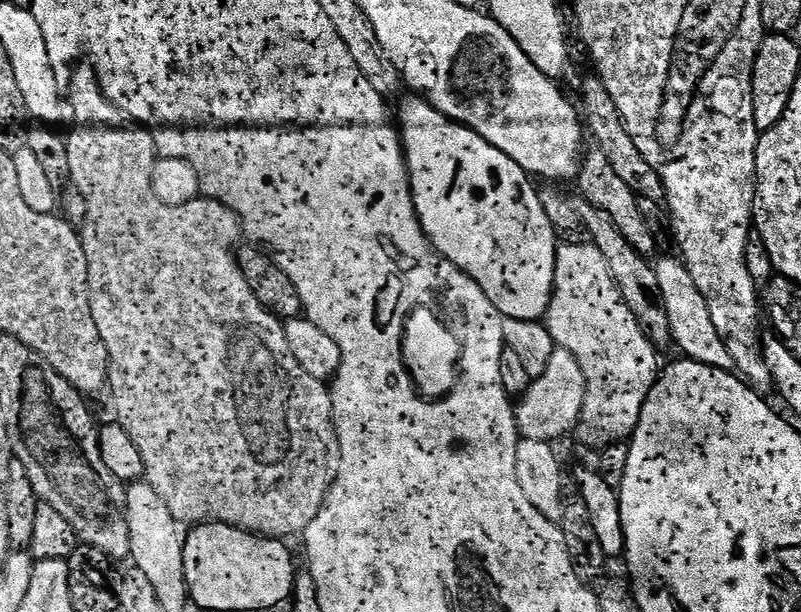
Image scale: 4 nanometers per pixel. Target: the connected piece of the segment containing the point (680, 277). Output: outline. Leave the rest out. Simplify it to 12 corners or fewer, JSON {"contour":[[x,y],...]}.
{"contour":[[683,259],[655,261],[667,331],[687,359],[735,369]]}

